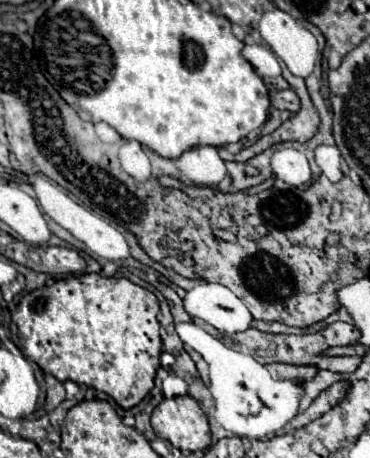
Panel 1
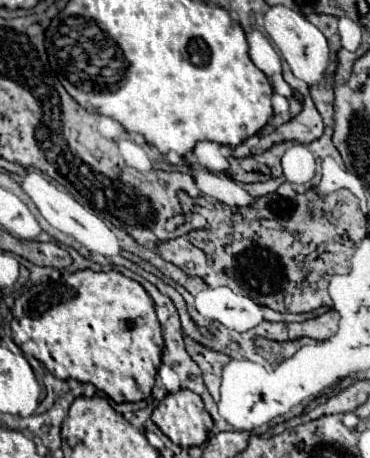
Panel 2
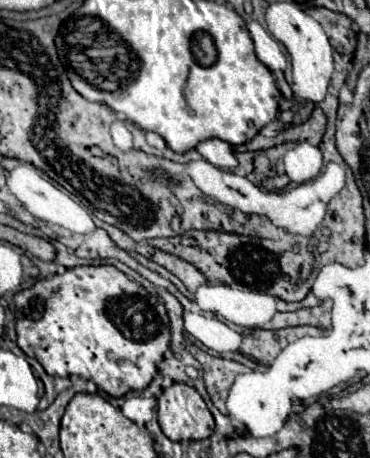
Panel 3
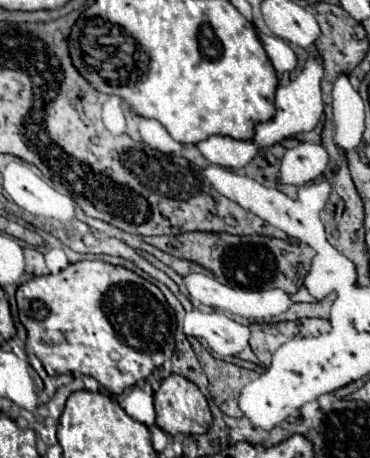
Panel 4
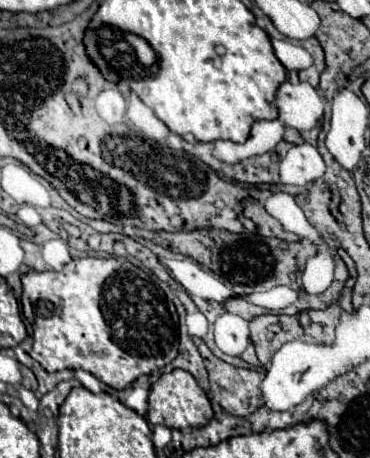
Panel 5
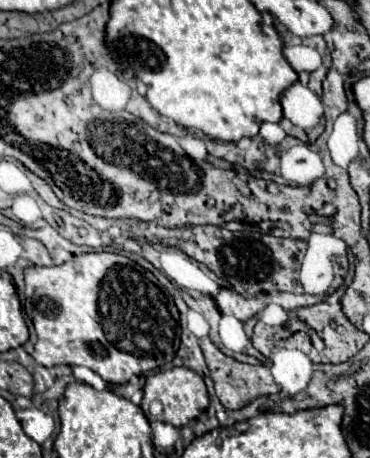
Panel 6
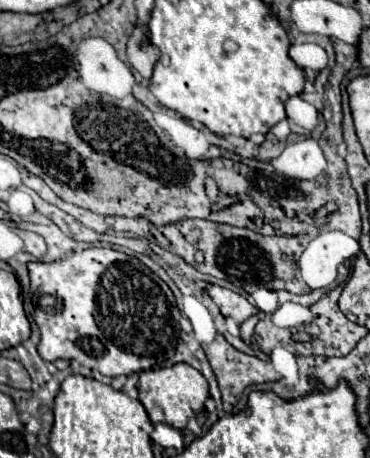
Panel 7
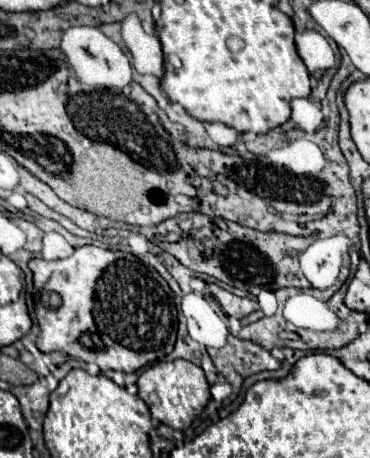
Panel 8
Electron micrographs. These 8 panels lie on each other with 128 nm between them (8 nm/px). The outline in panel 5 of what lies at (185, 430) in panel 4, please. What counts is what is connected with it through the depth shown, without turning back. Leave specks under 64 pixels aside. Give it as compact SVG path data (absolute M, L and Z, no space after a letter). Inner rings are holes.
M172 370L168 374L162 374L158 382L150 388L150 406L148 406L148 422L150 424L162 424L168 428L192 428L192 426L204 426L212 420L214 412L210 406L208 396L204 390L196 384L194 376L184 370Z

